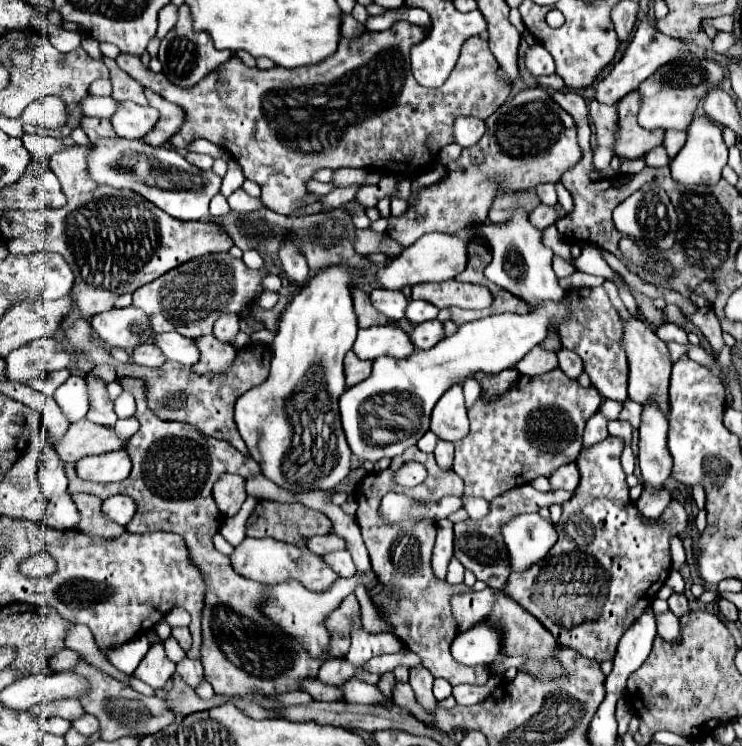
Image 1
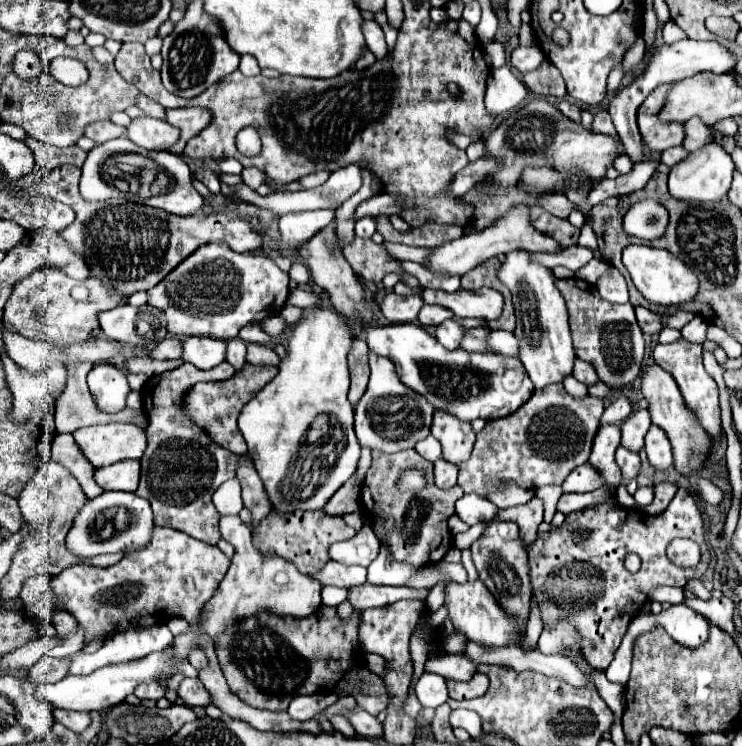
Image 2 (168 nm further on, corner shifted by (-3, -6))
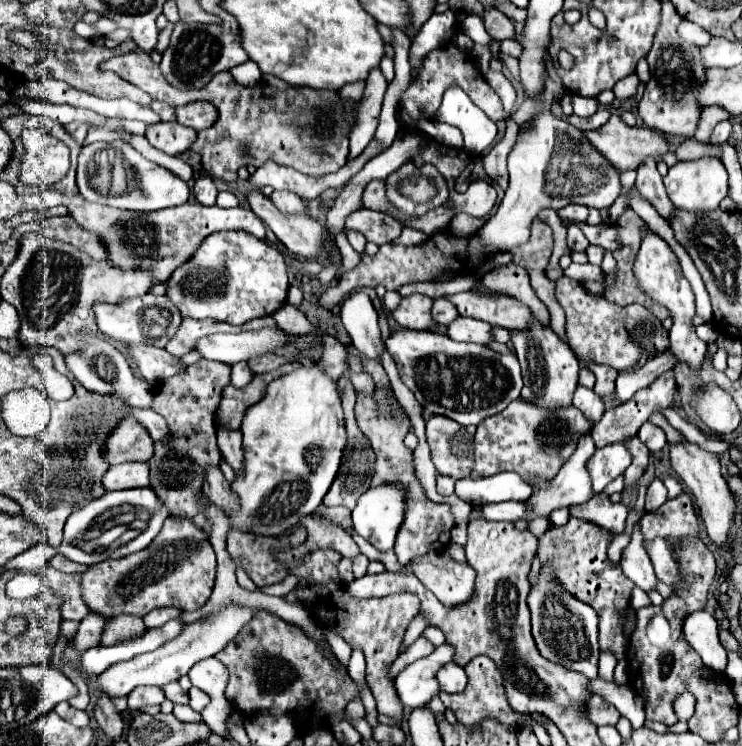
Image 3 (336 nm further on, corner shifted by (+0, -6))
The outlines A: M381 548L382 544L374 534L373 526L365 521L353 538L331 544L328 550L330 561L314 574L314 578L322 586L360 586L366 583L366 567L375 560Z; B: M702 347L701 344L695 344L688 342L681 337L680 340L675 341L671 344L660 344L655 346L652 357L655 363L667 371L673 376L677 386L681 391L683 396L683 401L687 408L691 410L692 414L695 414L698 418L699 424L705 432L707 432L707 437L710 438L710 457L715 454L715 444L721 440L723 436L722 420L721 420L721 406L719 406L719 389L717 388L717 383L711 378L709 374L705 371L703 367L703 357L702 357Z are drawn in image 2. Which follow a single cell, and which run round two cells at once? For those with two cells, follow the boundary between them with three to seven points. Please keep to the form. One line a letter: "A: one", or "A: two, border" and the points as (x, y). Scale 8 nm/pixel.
A: two, border (330, 560), (333, 559), (343, 564), (356, 564), (365, 567)
B: one

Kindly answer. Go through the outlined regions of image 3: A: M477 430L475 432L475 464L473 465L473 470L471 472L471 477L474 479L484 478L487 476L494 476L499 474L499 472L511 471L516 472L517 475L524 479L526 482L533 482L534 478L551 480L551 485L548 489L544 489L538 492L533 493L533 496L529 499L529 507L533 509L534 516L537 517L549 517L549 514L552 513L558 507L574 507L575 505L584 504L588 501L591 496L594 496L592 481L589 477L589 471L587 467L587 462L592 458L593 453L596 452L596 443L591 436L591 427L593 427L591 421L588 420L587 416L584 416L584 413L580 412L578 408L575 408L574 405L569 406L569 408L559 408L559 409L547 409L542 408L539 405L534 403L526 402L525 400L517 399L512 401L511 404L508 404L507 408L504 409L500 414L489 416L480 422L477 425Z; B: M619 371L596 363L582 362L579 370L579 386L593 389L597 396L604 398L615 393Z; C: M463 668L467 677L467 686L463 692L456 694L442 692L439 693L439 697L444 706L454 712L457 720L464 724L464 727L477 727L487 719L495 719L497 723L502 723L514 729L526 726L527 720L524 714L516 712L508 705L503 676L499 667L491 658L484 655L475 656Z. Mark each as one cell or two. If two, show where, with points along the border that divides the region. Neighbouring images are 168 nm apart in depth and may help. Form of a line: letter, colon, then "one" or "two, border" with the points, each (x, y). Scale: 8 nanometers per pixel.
A: two, border (590, 431), (586, 431), (578, 439), (575, 449), (551, 481)
B: two, border (582, 365), (585, 365), (595, 378), (593, 388)
C: one

